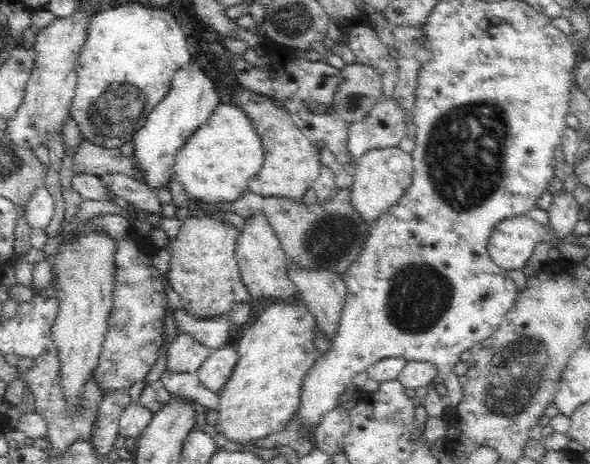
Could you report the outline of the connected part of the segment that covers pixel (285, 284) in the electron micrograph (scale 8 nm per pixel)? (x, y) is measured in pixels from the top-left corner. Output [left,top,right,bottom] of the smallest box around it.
[235,213,296,298]

